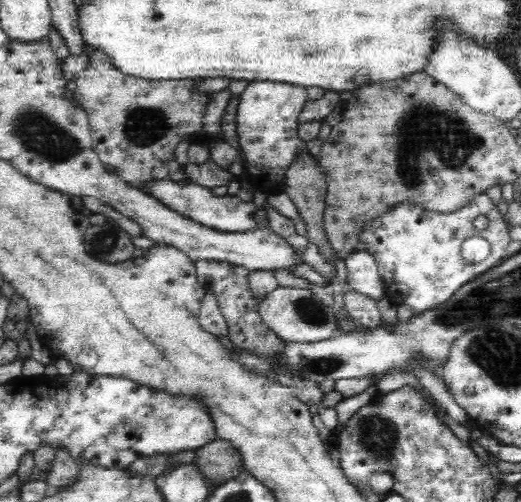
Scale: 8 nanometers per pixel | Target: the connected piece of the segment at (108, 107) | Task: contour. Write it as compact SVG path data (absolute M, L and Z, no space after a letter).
M98 48L88 56L88 65L75 75L76 89L73 101L76 108L81 107L87 113L89 129L91 129L92 145L99 161L107 166L110 172L119 176L127 185L144 192L149 181L171 180L184 185L188 182L184 168L177 162L175 148L180 142L203 144L209 147L215 139L225 140L222 129L224 112L218 120L217 133L209 135L204 129L203 116L205 108L211 100L211 93L200 91L199 86L204 80L147 80L122 74L108 56Z

